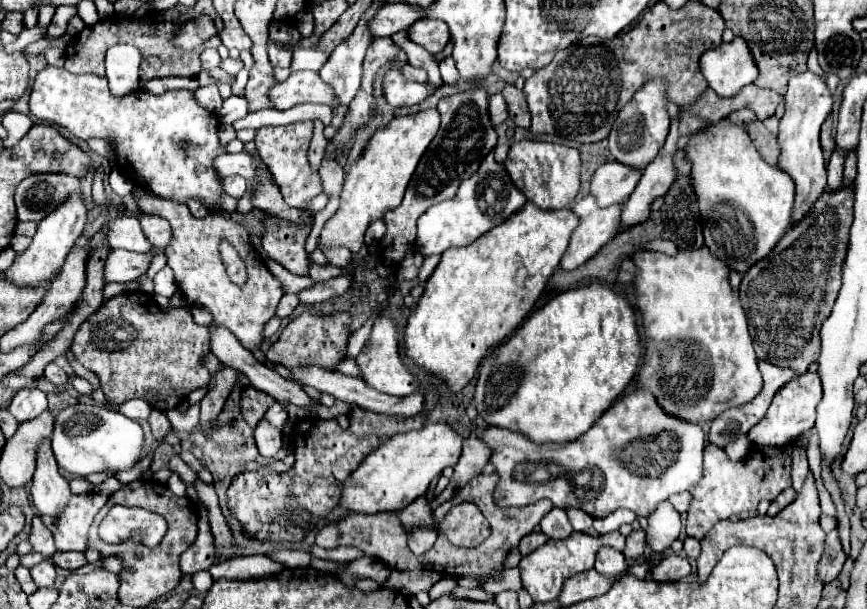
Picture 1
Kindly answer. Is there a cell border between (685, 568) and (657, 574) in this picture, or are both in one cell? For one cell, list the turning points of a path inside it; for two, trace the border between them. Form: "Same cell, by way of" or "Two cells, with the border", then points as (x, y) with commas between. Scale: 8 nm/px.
Same cell, by way of (672, 565)

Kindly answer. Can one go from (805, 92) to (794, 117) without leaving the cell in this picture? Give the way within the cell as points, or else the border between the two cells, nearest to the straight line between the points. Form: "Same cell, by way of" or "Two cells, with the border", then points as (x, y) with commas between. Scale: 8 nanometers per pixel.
Same cell, by way of (797, 103)

